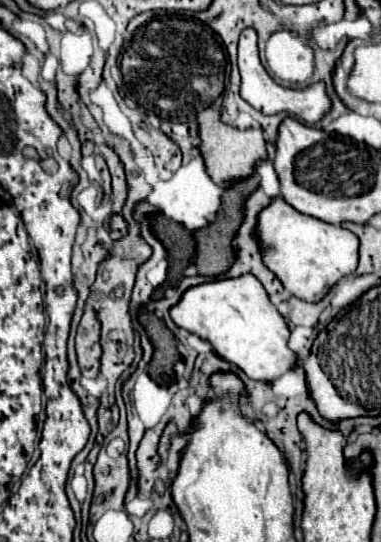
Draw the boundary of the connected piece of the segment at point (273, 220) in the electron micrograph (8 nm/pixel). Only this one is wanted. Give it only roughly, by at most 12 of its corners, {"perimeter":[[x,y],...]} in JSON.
{"perimeter":[[281,197],[257,227],[283,287],[321,301],[359,263],[359,239]]}

